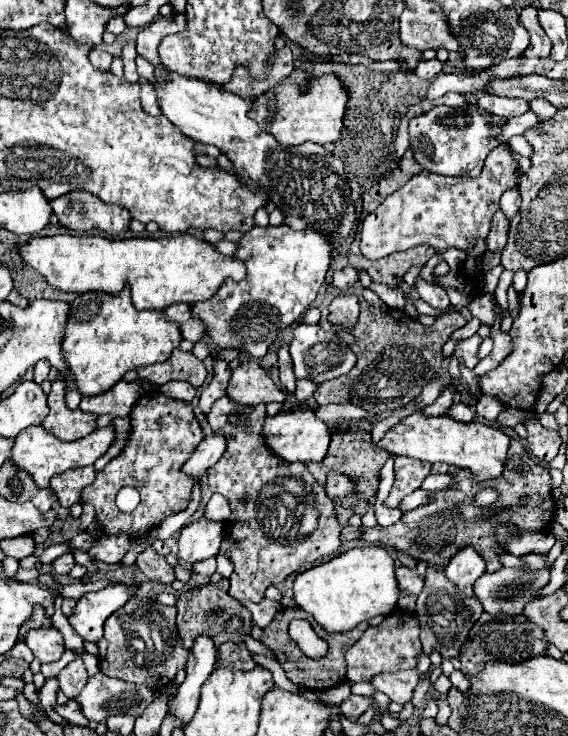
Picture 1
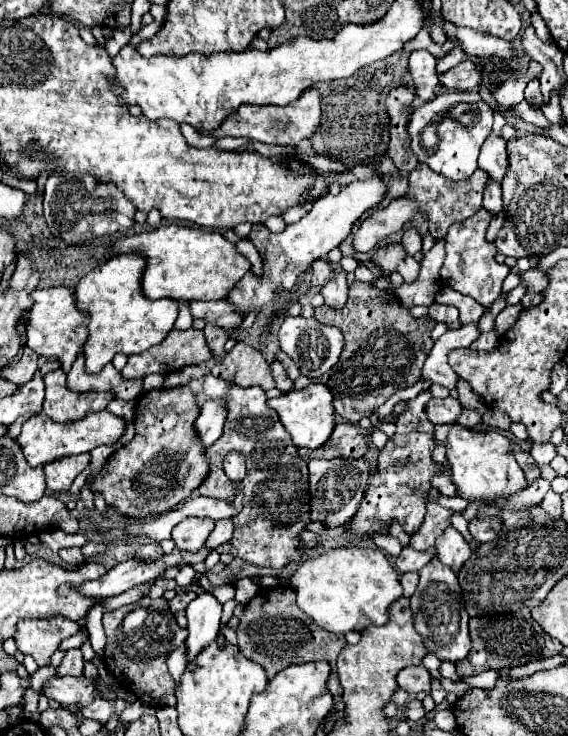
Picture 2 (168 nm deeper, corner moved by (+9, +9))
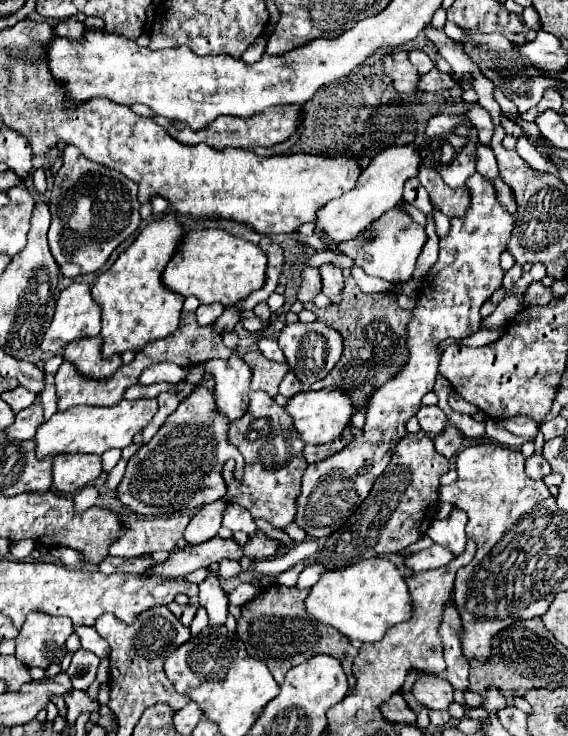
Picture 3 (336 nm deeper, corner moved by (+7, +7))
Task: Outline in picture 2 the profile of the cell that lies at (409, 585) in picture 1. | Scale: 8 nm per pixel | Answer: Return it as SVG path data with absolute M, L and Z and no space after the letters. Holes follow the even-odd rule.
M406 546L402 550L402 554L396 558L396 570L400 574L406 574L406 572L418 572L422 570L432 558L436 556L436 548L430 548L430 550L414 550L412 546Z

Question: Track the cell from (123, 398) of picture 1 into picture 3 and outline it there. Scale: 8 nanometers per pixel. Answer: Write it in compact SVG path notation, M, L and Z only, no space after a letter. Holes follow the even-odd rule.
M100 336L74 340L66 346L64 360L74 364L78 374L92 380L108 380L122 366L120 356L112 356L108 360L100 356Z

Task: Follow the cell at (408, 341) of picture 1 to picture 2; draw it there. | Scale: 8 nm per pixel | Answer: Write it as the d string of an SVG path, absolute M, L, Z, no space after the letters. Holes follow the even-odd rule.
M354 280L344 308L318 306L314 308L314 318L320 324L340 328L346 340L338 364L316 380L332 390L334 408L342 422L358 424L360 418L370 418L396 390L408 388L420 380L422 364L434 344L430 332L436 322L426 316L414 318L392 292Z

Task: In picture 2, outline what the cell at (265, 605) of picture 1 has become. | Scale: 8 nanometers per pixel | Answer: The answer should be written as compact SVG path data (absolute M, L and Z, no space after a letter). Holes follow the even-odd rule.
M208 592L198 594L186 608L188 616L188 660L192 662L194 656L218 636L220 630L220 616L222 616L222 604Z

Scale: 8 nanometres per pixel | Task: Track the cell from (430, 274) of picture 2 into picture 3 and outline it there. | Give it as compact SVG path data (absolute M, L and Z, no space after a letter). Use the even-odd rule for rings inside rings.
M434 210L434 220L436 220L436 234L440 240L444 240L450 232L450 220L442 212L436 212L436 210Z

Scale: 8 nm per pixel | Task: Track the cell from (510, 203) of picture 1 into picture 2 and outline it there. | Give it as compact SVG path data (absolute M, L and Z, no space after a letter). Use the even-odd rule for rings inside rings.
M490 132L490 138L486 138L486 146L480 150L478 168L486 170L494 180L502 182L508 166L508 154L506 154L506 140L494 132Z

